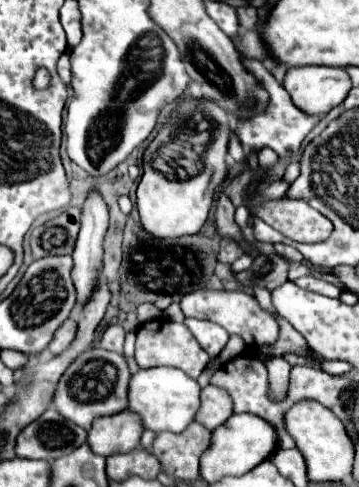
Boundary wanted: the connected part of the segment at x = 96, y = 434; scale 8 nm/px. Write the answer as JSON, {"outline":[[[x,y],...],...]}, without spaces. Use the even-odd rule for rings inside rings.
{"outline":[[[124,410],[114,416],[102,416],[94,420],[88,432],[88,444],[94,454],[112,456],[120,452],[130,452],[140,446],[142,432],[144,426],[140,416],[132,410]]]}

